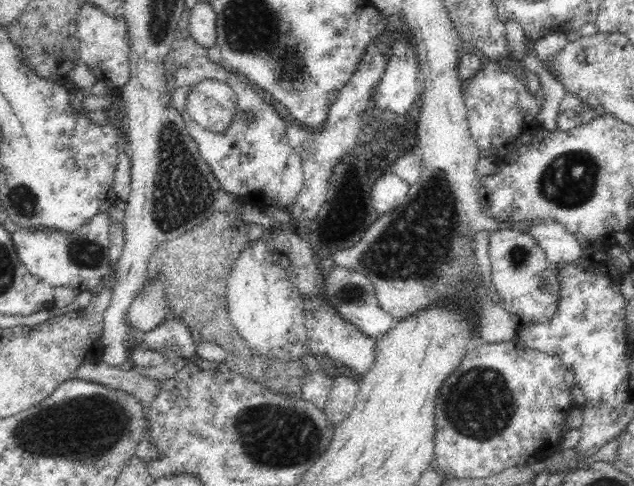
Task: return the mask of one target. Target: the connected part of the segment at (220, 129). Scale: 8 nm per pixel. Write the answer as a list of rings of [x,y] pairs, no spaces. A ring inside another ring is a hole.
[[[201,79],[187,93],[186,109],[200,128],[212,134],[226,133],[236,115],[236,95],[236,90],[224,82]]]

